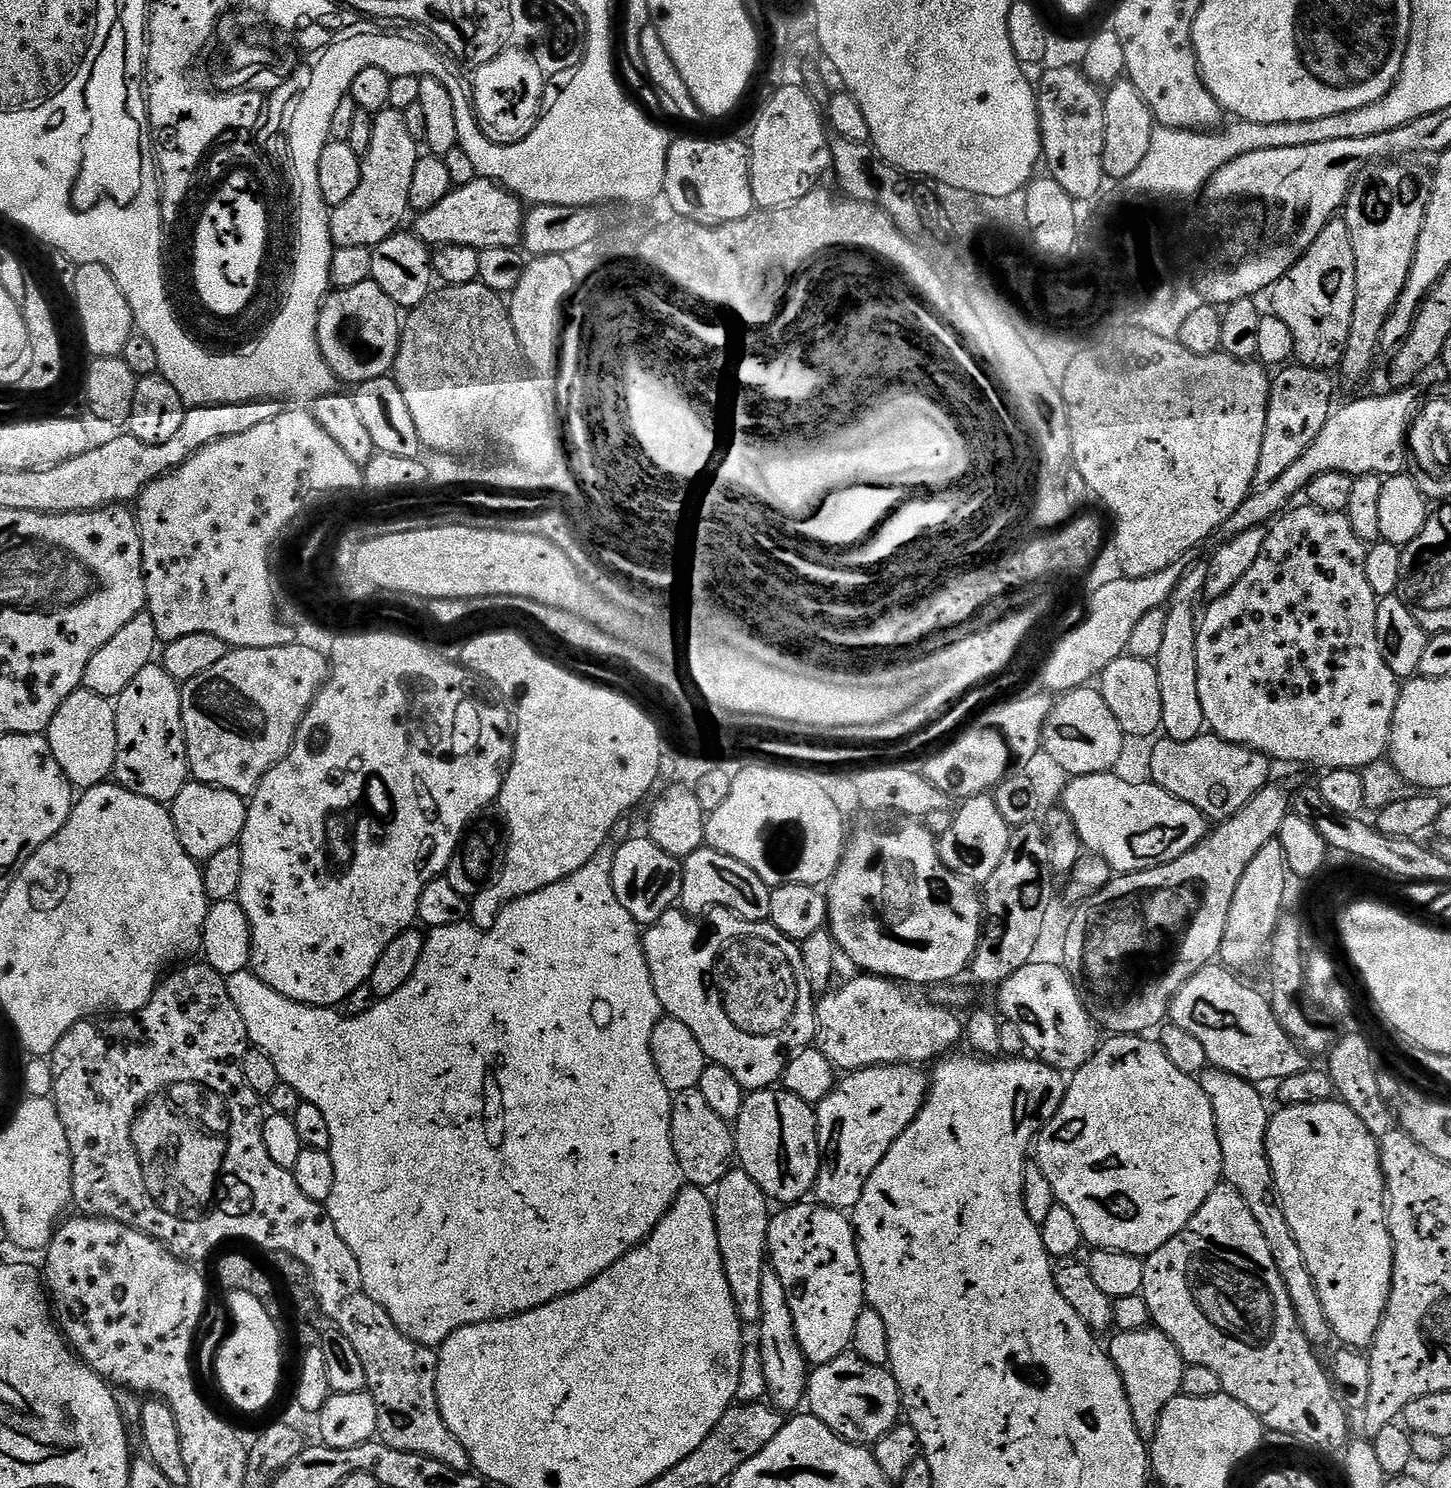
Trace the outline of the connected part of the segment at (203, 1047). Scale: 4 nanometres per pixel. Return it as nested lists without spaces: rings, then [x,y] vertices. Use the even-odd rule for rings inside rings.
[[[199,963],[192,964],[189,968],[174,973],[173,976],[165,975],[157,984],[156,993],[153,994],[151,1002],[140,1012],[117,1015],[115,1017],[117,1020],[100,1020],[101,1018],[80,1020],[62,1037],[58,1046],[52,1051],[50,1057],[52,1066],[51,1099],[56,1102],[56,1109],[60,1115],[62,1126],[66,1130],[66,1142],[70,1146],[70,1154],[72,1155],[72,1204],[75,1207],[80,1207],[77,1209],[85,1216],[100,1216],[103,1220],[117,1220],[142,1234],[156,1237],[179,1260],[185,1262],[197,1262],[196,1260],[206,1259],[223,1240],[228,1240],[231,1236],[236,1240],[249,1240],[250,1243],[265,1248],[269,1254],[277,1252],[294,1254],[294,1258],[298,1258],[298,1262],[302,1262],[306,1266],[306,1270],[310,1270],[316,1293],[320,1299],[321,1313],[327,1319],[329,1316],[333,1320],[331,1323],[347,1338],[350,1338],[351,1345],[358,1352],[368,1379],[366,1391],[374,1398],[374,1402],[378,1406],[379,1439],[383,1440],[386,1446],[394,1446],[394,1450],[406,1450],[410,1454],[422,1454],[430,1458],[438,1458],[438,1462],[446,1462],[446,1466],[450,1466],[454,1470],[459,1472],[469,1471],[472,1468],[472,1463],[466,1454],[466,1450],[462,1450],[462,1442],[458,1442],[458,1438],[454,1438],[454,1434],[450,1434],[446,1422],[442,1422],[442,1414],[438,1406],[438,1394],[436,1393],[436,1379],[438,1378],[437,1349],[427,1348],[425,1344],[419,1344],[410,1338],[406,1338],[406,1334],[402,1334],[402,1330],[398,1330],[394,1326],[390,1314],[386,1314],[386,1310],[382,1310],[382,1306],[378,1306],[378,1302],[374,1302],[374,1298],[365,1294],[358,1258],[354,1258],[350,1246],[346,1246],[346,1242],[342,1242],[342,1238],[338,1238],[338,1230],[334,1230],[334,1222],[330,1222],[327,1207],[319,1200],[306,1198],[306,1194],[302,1194],[302,1189],[298,1187],[298,1182],[294,1182],[294,1174],[291,1170],[277,1166],[270,1159],[270,1154],[266,1154],[266,1142],[262,1142],[262,1126],[264,1125],[266,1108],[260,1095],[254,1090],[250,1090],[250,1086],[240,1069],[244,1061],[244,1054],[250,1047],[246,1034],[246,1022],[242,1022],[242,1014],[238,1014],[238,1010],[230,998],[227,979],[220,976],[218,970],[214,970],[208,963]],[[156,1088],[164,1088],[164,1092],[152,1096],[155,1094]],[[141,1107],[145,1110],[152,1110],[152,1112],[156,1110],[156,1122],[184,1122],[184,1156],[180,1156],[184,1162],[176,1162],[176,1170],[180,1168],[182,1174],[176,1172],[174,1176],[182,1176],[184,1186],[188,1188],[186,1198],[178,1200],[186,1206],[188,1212],[182,1212],[176,1206],[178,1204],[176,1200],[174,1200],[174,1206],[170,1204],[170,1208],[158,1206],[158,1202],[154,1202],[154,1198],[146,1190],[146,1178],[142,1174],[138,1150],[134,1150],[134,1138],[132,1137],[132,1123],[134,1118],[140,1114]]]

